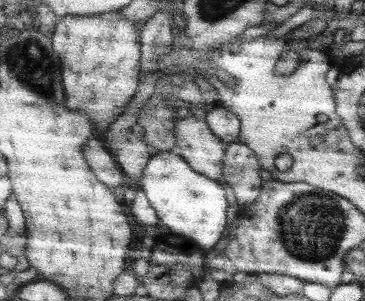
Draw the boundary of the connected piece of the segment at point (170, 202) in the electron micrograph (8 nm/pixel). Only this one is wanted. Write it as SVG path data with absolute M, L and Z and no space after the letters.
M157 152L145 166L141 190L147 196L147 204L157 208L161 226L167 226L175 236L187 236L205 252L215 250L223 242L227 228L227 198L225 186L219 180L213 180L197 172L185 156L175 152Z

